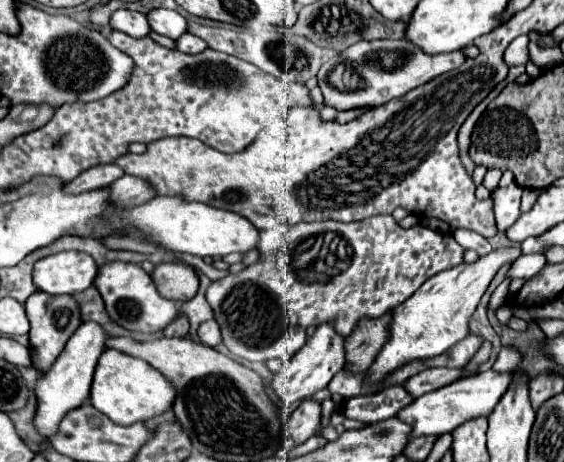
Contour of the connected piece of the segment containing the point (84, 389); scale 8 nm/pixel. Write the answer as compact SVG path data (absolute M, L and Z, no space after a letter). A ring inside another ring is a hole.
M86 321L82 323L76 333L68 339L64 351L60 353L60 357L54 361L54 365L42 373L36 381L34 393L38 399L36 405L36 415L34 415L34 427L36 431L48 441L50 437L54 437L58 433L58 425L64 419L66 413L74 411L76 407L82 407L88 403L90 399L90 385L92 385L92 377L94 377L94 369L98 363L98 357L104 351L104 343L106 343L106 333L98 323Z

